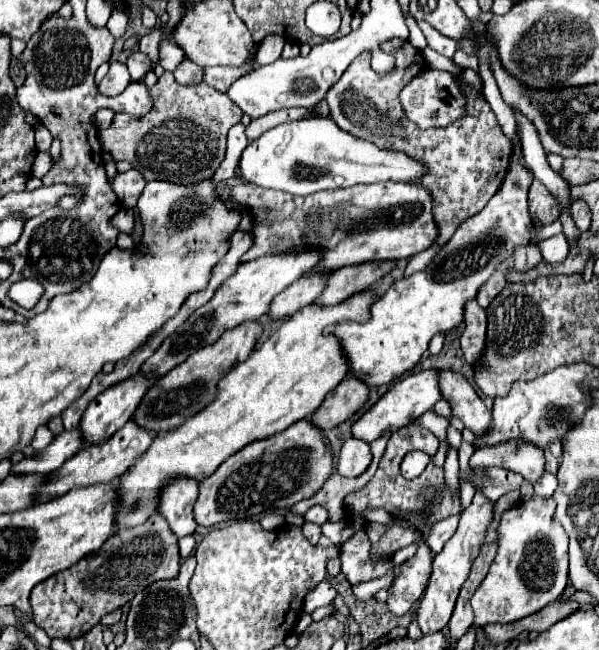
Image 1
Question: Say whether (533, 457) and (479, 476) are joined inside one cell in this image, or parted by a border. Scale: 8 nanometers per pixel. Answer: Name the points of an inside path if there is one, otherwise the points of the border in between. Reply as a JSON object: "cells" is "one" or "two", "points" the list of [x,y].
{"cells":"two","points":[[472,468],[479,466],[504,468],[506,471],[511,471],[522,475],[522,477],[524,477],[525,480]]}

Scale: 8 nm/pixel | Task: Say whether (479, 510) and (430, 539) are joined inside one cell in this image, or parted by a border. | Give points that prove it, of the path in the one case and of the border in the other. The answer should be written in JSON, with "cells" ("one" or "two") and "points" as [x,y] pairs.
{"cells":"two","points":[[434,555],[442,552],[444,545],[446,545],[446,543],[451,539],[451,536],[456,532],[456,529],[459,525],[459,514]]}

